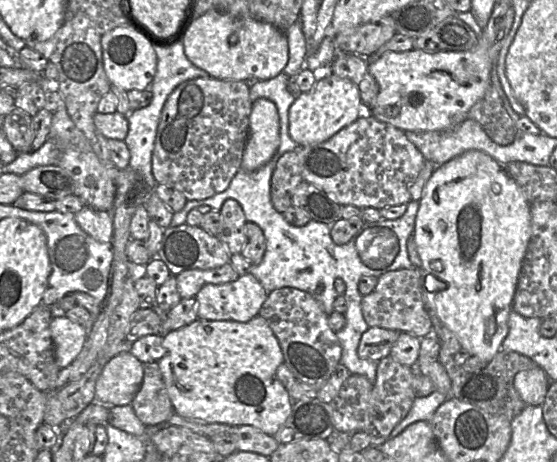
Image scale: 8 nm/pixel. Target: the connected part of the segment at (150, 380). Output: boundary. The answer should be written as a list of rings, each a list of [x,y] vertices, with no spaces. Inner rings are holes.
[[[158,362],[142,365],[142,381],[130,403],[136,417],[149,429],[177,426],[194,432],[230,431],[224,424],[197,424],[173,413]]]

